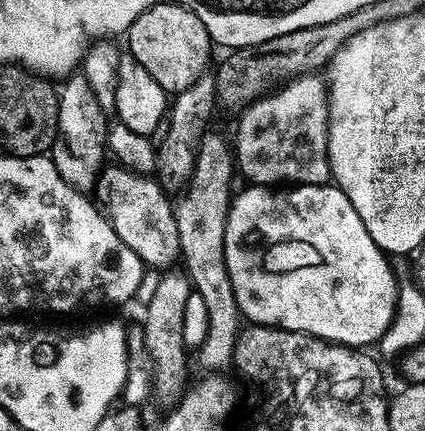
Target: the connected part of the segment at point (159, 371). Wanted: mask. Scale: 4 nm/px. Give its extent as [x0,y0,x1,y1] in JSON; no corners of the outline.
[142,275,192,405]

